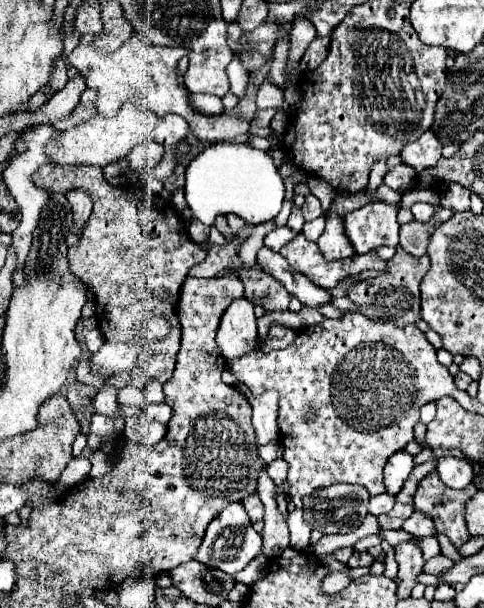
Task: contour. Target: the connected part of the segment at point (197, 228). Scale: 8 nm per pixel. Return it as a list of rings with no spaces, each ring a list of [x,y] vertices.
[[[193,220],[187,231],[189,234],[189,237],[194,240],[194,242],[202,244],[203,238],[206,238],[206,230],[210,230],[211,226],[207,226],[202,224],[201,222],[197,220]]]

